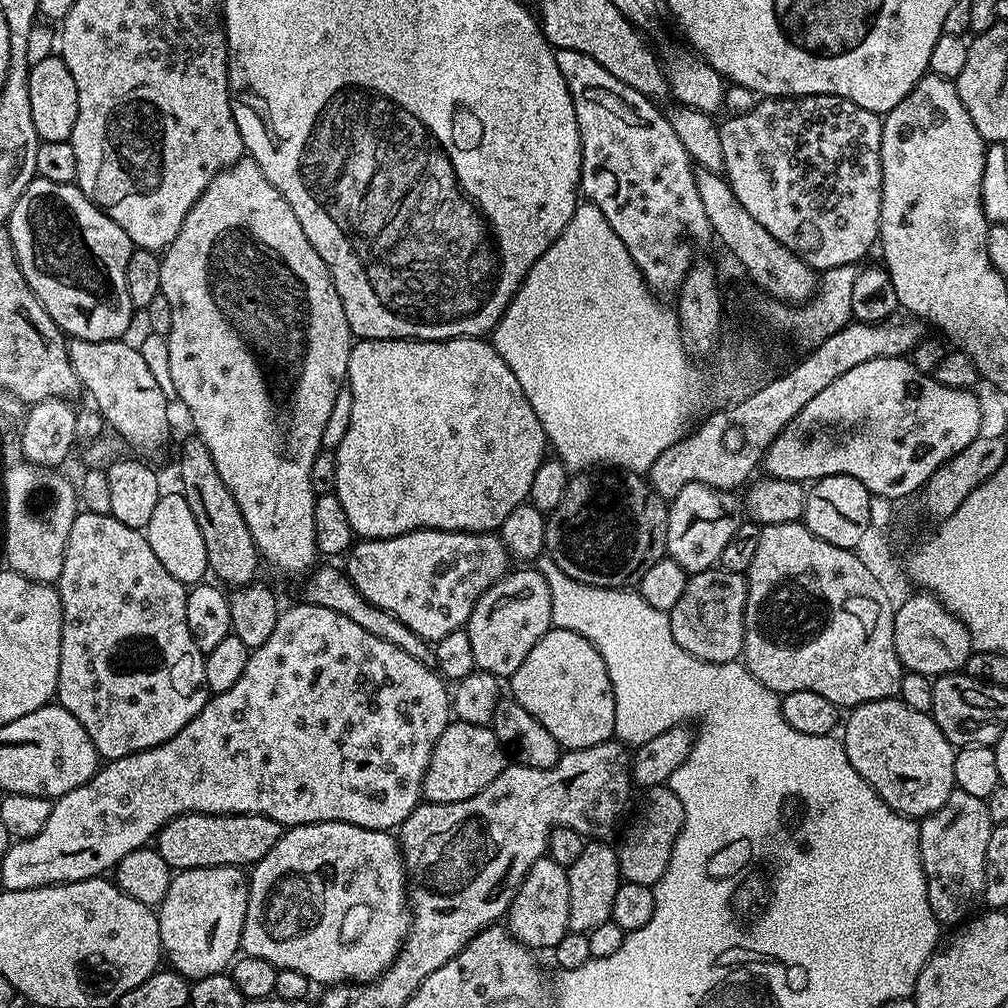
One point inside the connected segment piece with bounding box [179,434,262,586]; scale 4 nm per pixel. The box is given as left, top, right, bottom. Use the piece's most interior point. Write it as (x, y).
(231, 551)

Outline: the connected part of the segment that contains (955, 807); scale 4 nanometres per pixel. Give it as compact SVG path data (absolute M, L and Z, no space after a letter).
M953 790L944 805L923 817L919 825L920 857L928 880L930 910L934 910L936 923L941 926L963 925L984 904L986 845L994 827L988 805L974 798L974 794Z

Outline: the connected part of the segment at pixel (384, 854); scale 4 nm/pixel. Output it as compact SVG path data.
M322 822L321 824L298 824L289 827L280 835L280 840L274 842L274 850L266 854L255 864L250 872L250 887L248 889L248 905L246 906L246 922L242 926L240 946L243 955L254 958L266 958L277 970L289 968L298 970L313 985L331 986L349 982L371 982L380 977L390 965L396 961L396 955L404 946L410 927L410 905L404 874L404 861L400 855L397 837L391 831L379 832L353 824L342 822Z

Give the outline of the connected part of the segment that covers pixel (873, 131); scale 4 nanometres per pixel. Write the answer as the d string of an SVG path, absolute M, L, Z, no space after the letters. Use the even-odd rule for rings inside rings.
M781 96L779 98L761 99L755 107L746 113L735 113L728 116L725 124L719 125L722 138L722 169L728 185L734 190L738 202L746 206L746 211L765 227L782 246L786 246L794 254L798 254L811 268L827 270L846 266L847 264L859 265L860 259L868 251L877 247L880 238L880 215L882 214L882 120L877 113L862 110L849 100L840 96Z

